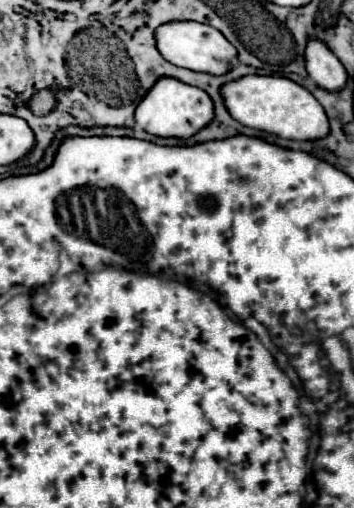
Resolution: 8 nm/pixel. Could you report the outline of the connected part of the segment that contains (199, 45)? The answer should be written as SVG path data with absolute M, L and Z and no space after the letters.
M171 21L163 23L155 29L155 43L159 47L159 53L173 65L193 69L193 71L205 71L213 75L223 75L229 71L231 61L237 57L235 47L223 37L221 31L217 31L211 25L197 23L197 21Z

